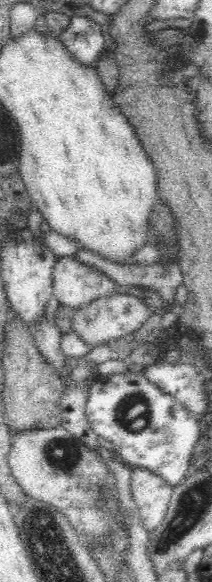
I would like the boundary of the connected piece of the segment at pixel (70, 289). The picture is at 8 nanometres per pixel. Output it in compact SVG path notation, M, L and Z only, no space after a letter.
M65 256L64 258L58 258L53 268L53 282L52 292L53 296L59 305L71 306L75 312L79 308L87 308L91 302L95 302L97 298L105 298L109 294L115 294L117 290L117 284L99 270L83 264L83 262L77 262L75 256Z

